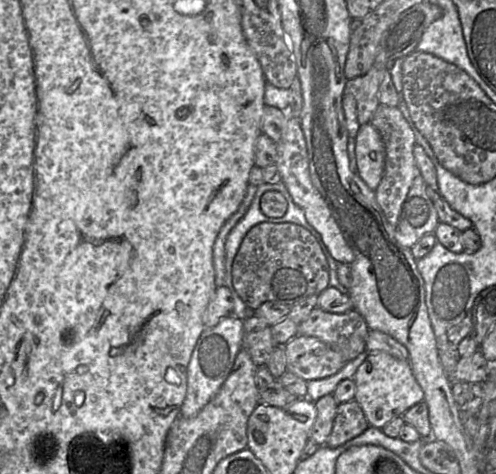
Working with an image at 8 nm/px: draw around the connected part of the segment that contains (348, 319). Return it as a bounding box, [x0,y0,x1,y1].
[297,307,370,362]

